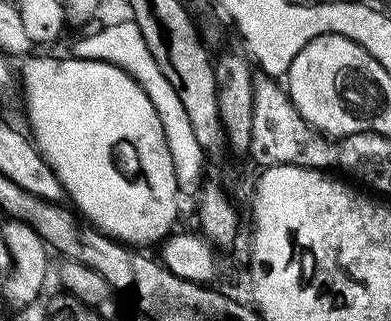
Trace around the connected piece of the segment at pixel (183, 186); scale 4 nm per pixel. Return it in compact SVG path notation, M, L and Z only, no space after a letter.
M135 22L111 23L100 31L91 31L84 39L79 39L72 45L70 54L76 59L92 59L102 63L117 65L129 77L141 85L141 89L153 101L153 109L157 109L157 117L161 117L161 129L165 129L165 141L169 145L169 153L173 157L173 169L177 173L177 185L184 196L198 196L201 184L204 182L203 159L205 152L197 143L196 134L193 133L189 123L188 114L185 113L185 106L181 105L176 90L166 81L164 74L158 69L156 61L153 61L149 47L141 37L141 30Z

